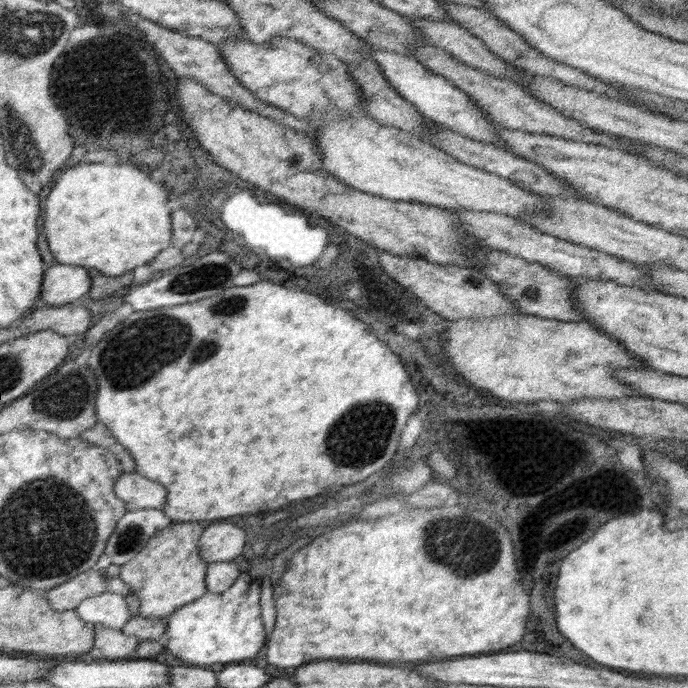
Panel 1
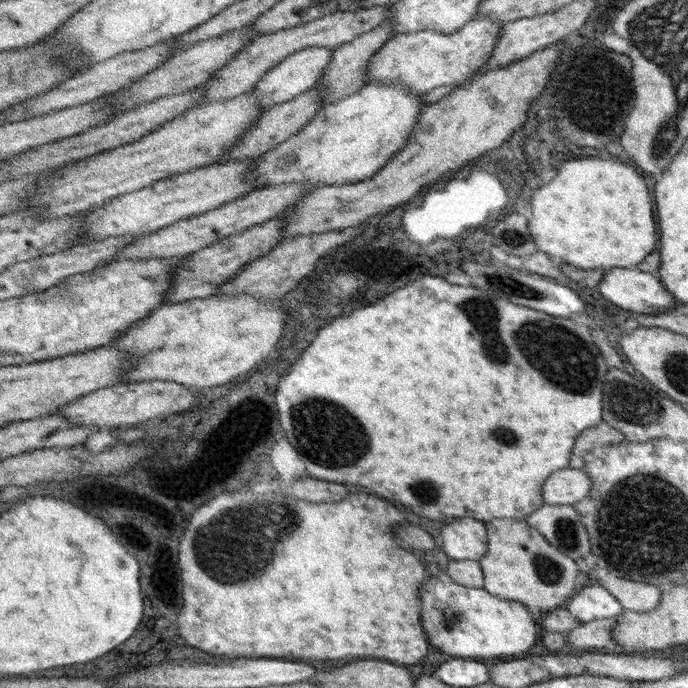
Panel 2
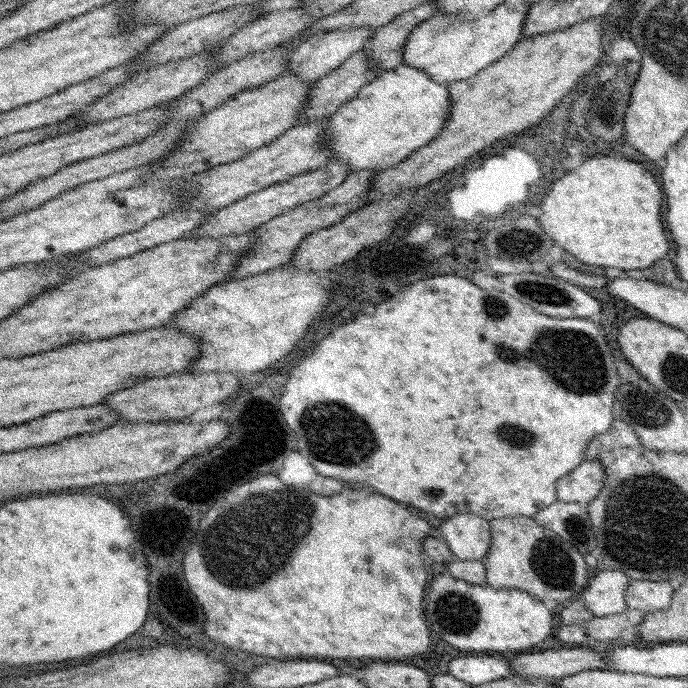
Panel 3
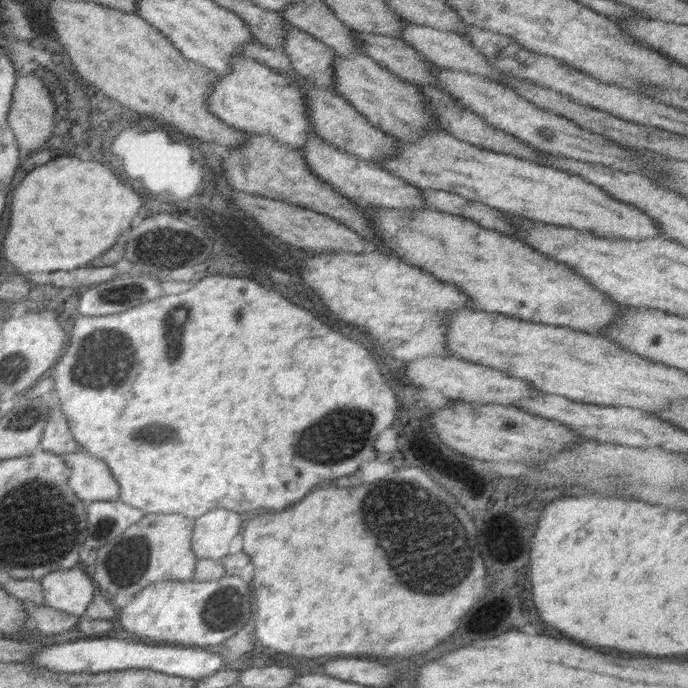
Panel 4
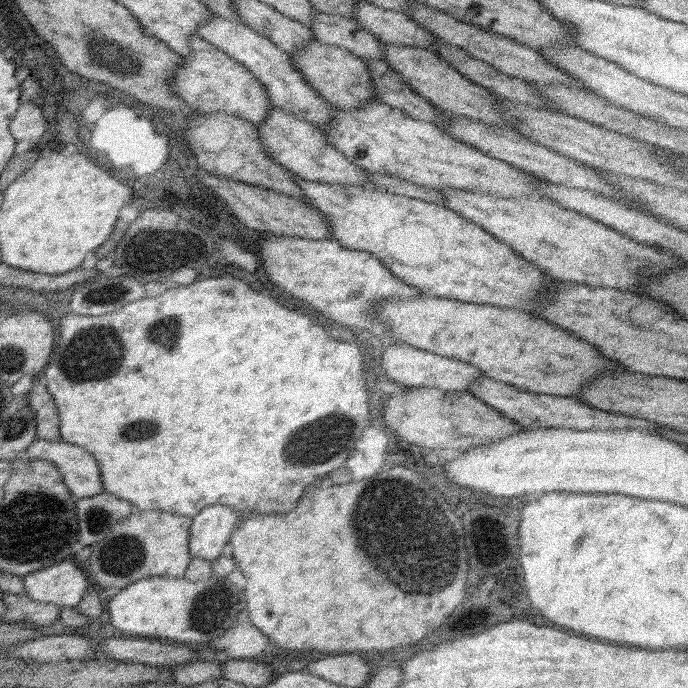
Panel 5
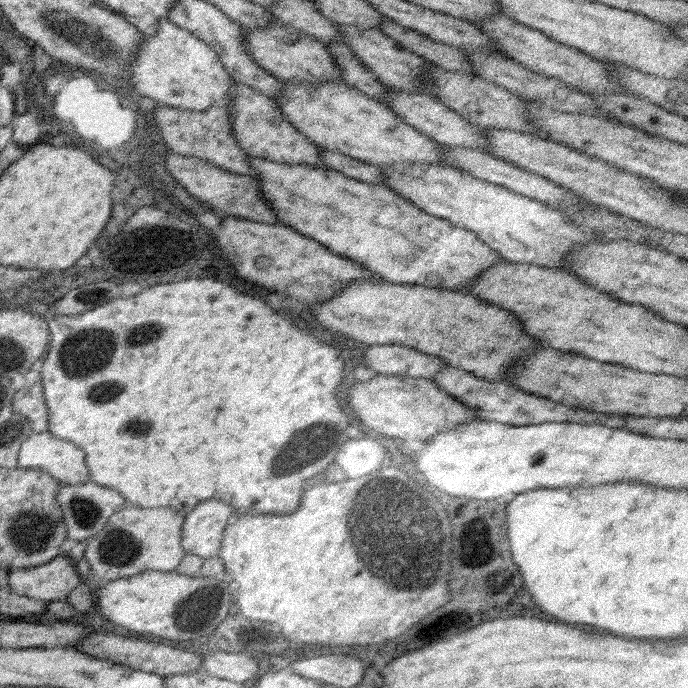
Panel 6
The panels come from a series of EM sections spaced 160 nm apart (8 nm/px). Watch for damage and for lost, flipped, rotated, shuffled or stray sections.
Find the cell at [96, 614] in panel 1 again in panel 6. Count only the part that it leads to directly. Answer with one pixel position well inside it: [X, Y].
[52, 583]

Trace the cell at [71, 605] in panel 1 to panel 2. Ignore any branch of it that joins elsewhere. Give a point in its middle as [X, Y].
[633, 597]

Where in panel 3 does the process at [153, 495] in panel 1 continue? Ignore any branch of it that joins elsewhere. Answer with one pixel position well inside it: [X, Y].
[579, 486]

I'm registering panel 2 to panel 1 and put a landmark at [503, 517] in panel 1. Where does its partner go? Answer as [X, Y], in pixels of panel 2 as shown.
[184, 517]

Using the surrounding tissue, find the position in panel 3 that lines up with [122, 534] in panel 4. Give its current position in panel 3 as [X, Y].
[565, 534]

